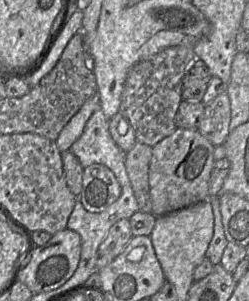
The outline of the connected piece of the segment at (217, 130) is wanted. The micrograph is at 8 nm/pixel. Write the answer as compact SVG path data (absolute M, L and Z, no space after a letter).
M224 90L205 105L203 119L198 131L215 147L224 145L229 134L231 108L229 96Z

